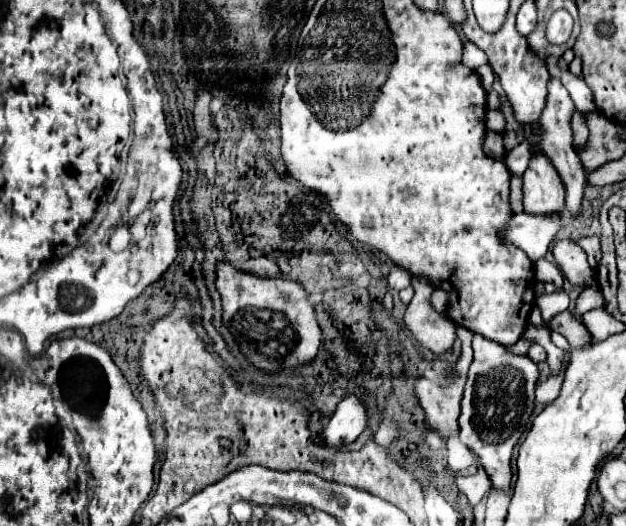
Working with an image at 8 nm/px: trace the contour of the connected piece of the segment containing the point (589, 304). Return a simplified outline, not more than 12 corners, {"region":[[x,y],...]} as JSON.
{"region":[[589,286],[577,298],[577,312],[603,306],[597,286]]}

